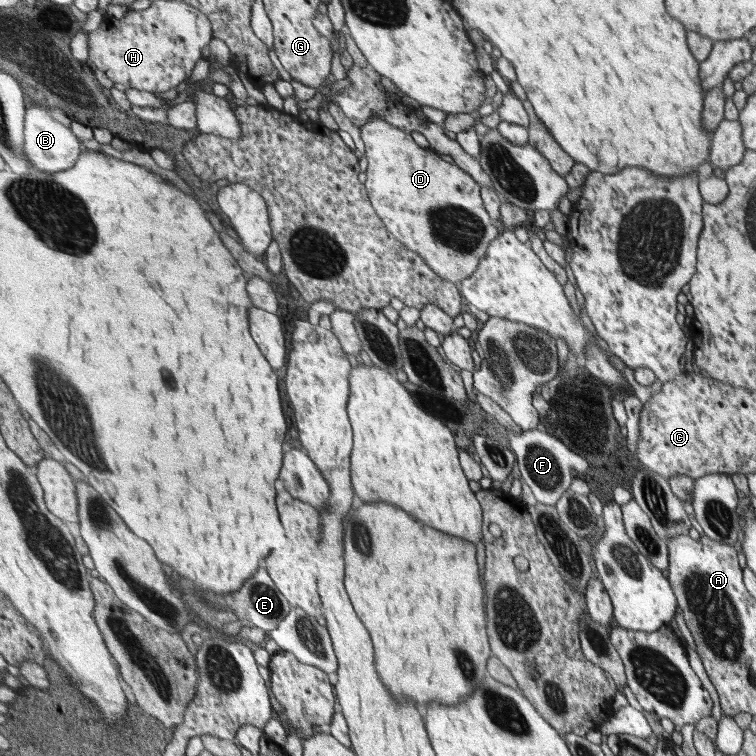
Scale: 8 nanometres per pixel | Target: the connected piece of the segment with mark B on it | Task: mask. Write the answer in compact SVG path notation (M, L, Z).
M32 104L25 115L25 152L33 168L43 172L61 172L69 170L78 162L81 152L80 138L72 126L65 126L55 120L43 105Z

